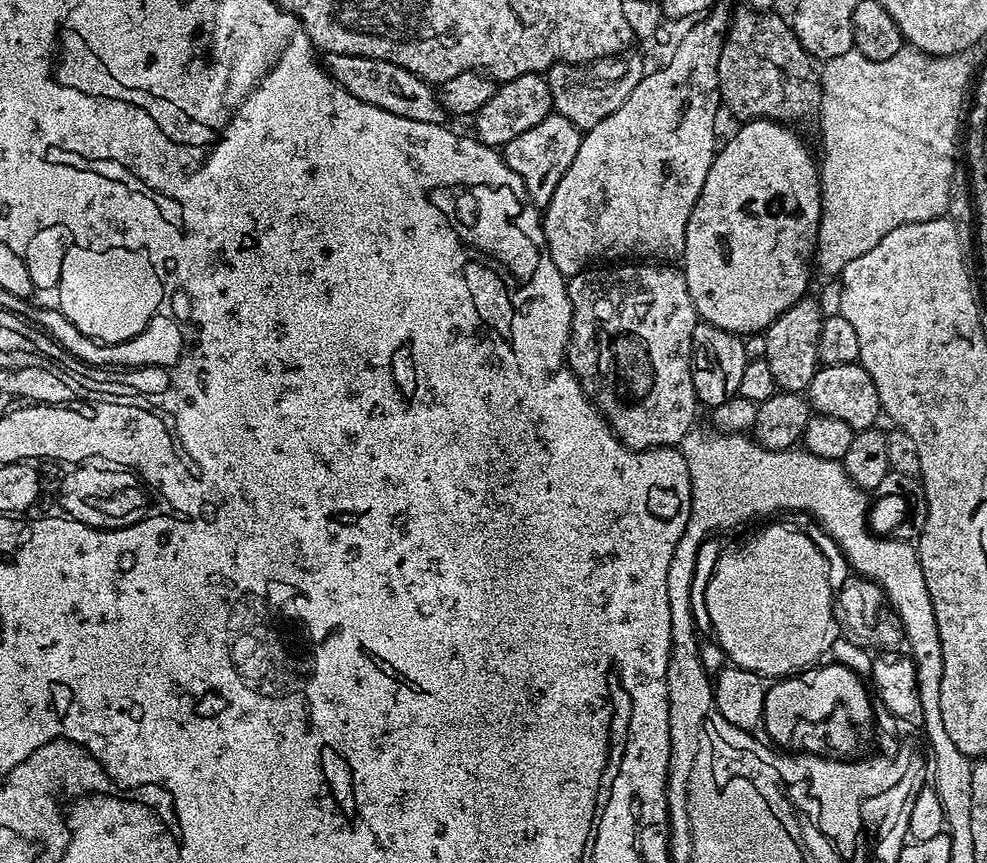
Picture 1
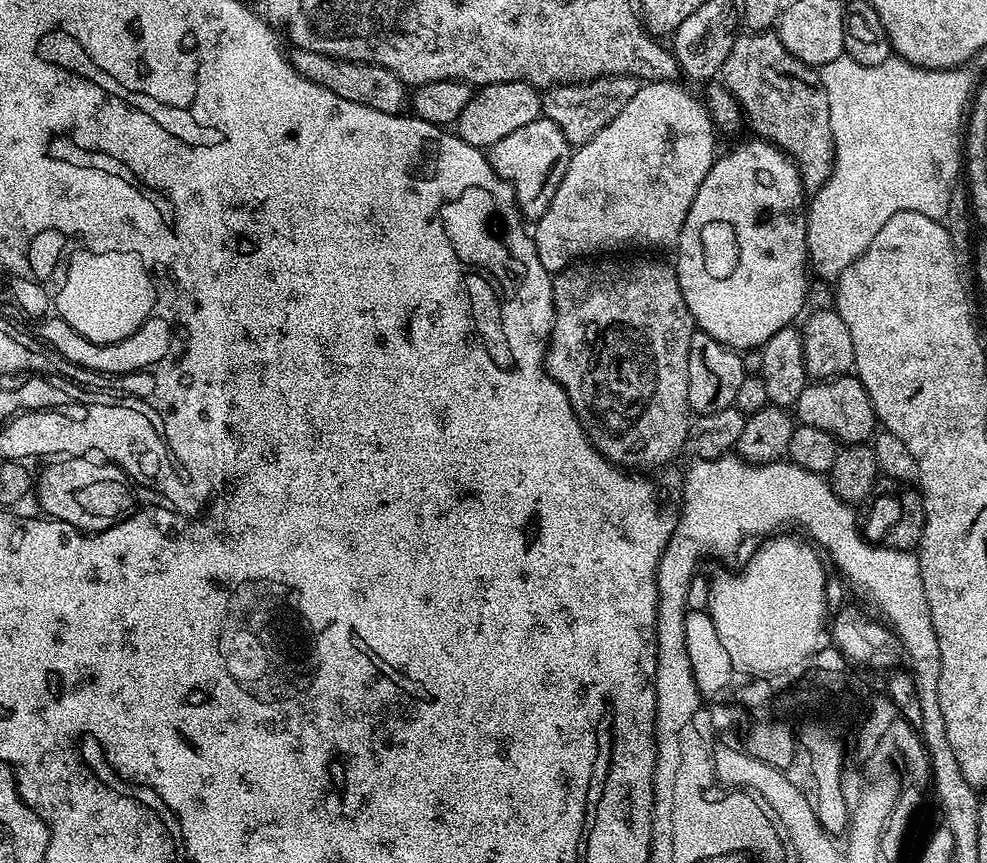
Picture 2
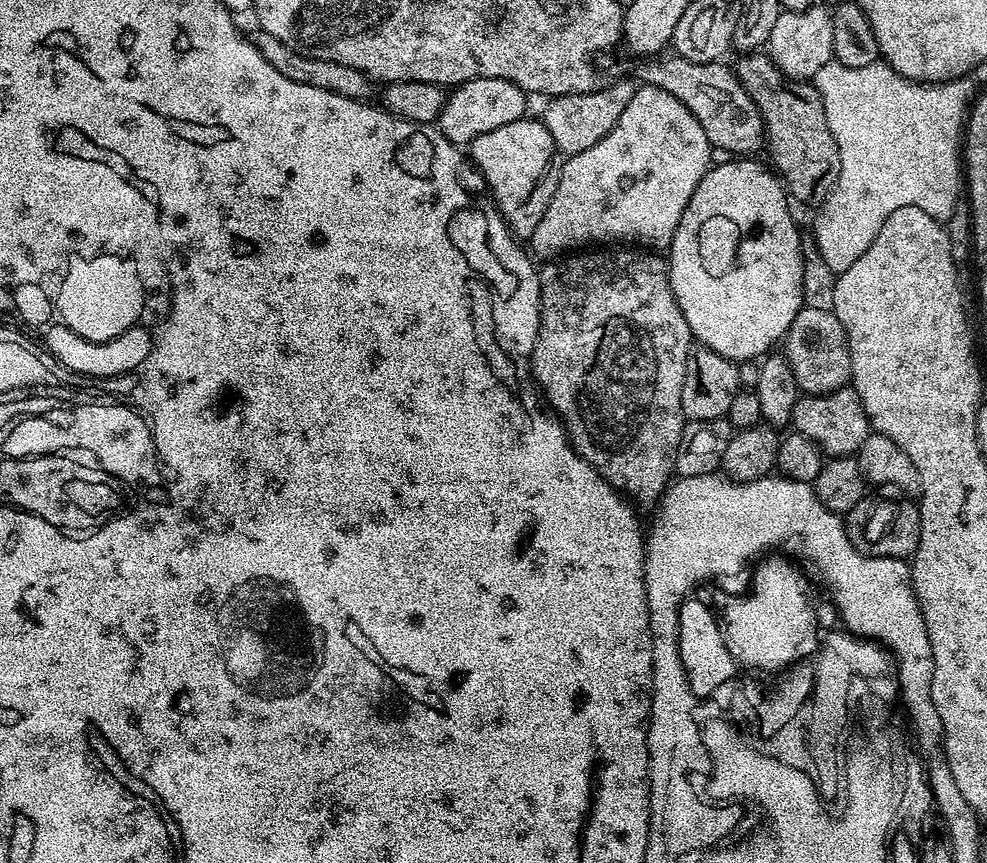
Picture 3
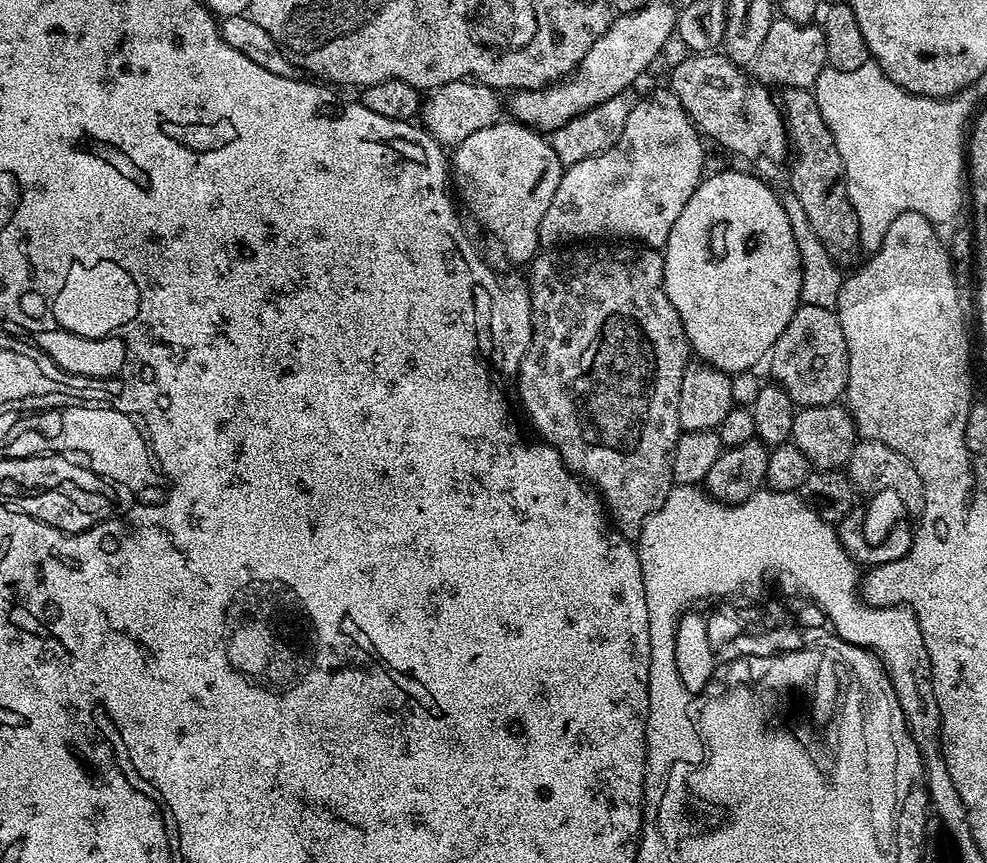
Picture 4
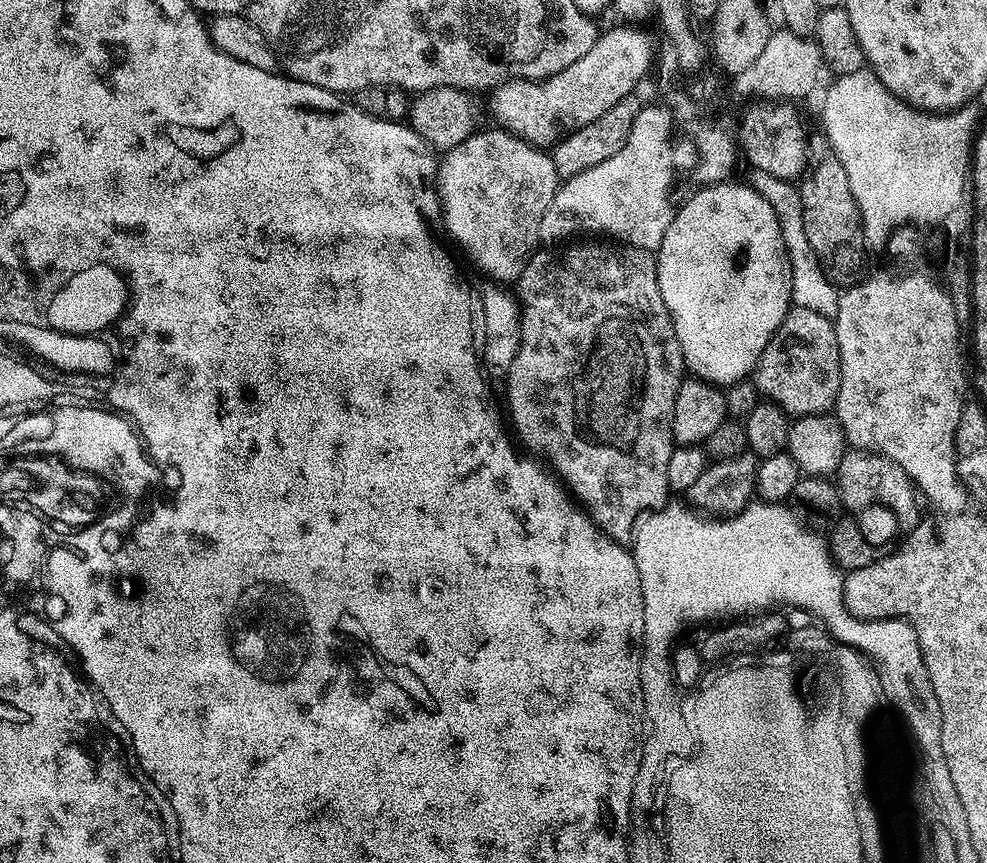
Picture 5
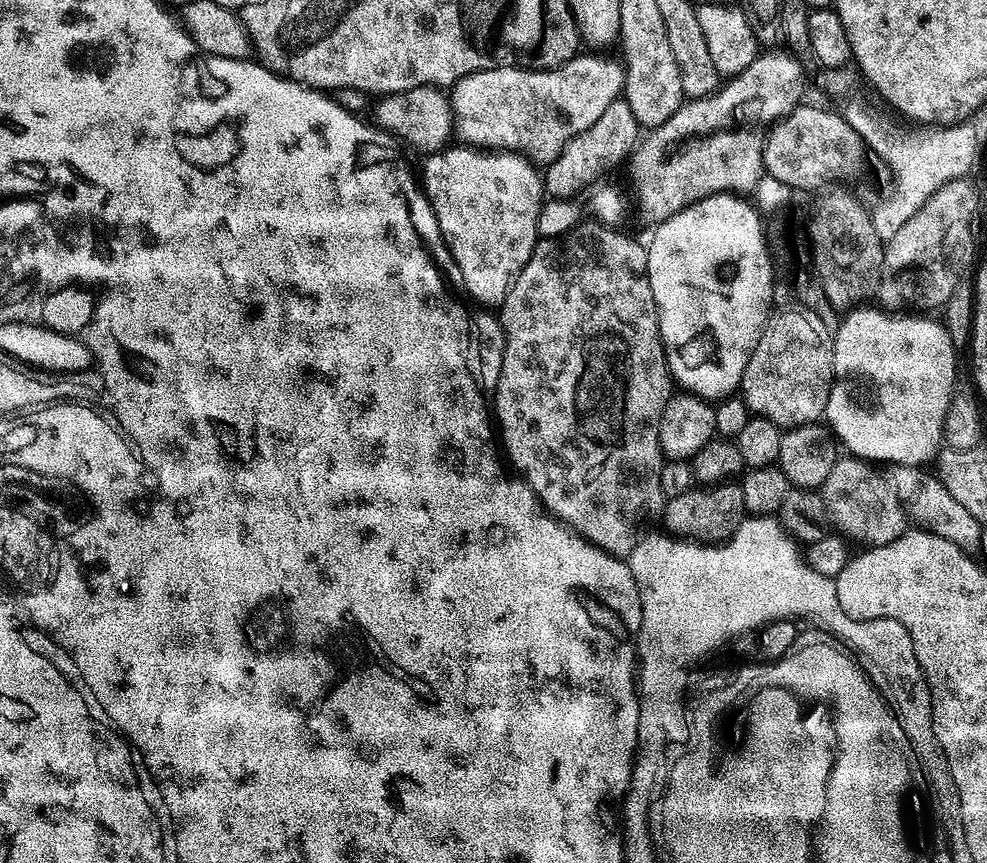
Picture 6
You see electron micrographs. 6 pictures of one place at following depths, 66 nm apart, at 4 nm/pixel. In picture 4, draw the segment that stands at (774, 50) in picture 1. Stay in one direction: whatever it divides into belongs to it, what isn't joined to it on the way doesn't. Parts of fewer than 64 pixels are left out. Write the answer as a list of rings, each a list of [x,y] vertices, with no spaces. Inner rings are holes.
[[[787,88],[781,93],[780,105],[789,128],[789,139],[795,145],[794,156],[796,152],[790,190],[802,202],[814,234],[833,260],[852,260],[860,248],[860,227],[852,204],[848,201],[848,189],[844,187],[842,154],[838,154],[815,95],[805,88]]]

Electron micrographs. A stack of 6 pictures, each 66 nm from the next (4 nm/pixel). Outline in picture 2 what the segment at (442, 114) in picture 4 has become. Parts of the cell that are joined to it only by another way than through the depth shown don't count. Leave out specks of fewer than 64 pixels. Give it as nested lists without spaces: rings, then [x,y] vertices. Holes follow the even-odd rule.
[[[511,80],[477,87],[470,102],[466,102],[466,106],[456,119],[455,135],[472,148],[484,150],[492,147],[494,142],[506,138],[506,134],[510,134],[511,131],[541,119],[540,98],[541,93],[536,85],[528,84],[525,80]]]

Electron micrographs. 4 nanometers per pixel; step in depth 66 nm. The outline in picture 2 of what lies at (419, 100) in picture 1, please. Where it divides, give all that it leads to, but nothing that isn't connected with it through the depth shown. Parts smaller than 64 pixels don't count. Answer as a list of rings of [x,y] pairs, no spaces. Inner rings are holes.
[[[293,47],[291,51],[287,53],[287,58],[294,70],[302,74],[302,78],[330,90],[330,94],[338,94],[338,98],[346,98],[346,102],[358,102],[358,106],[370,106],[370,110],[382,110],[386,114],[403,113],[409,103],[410,92],[404,81],[382,66],[357,60],[343,60],[305,48]]]

